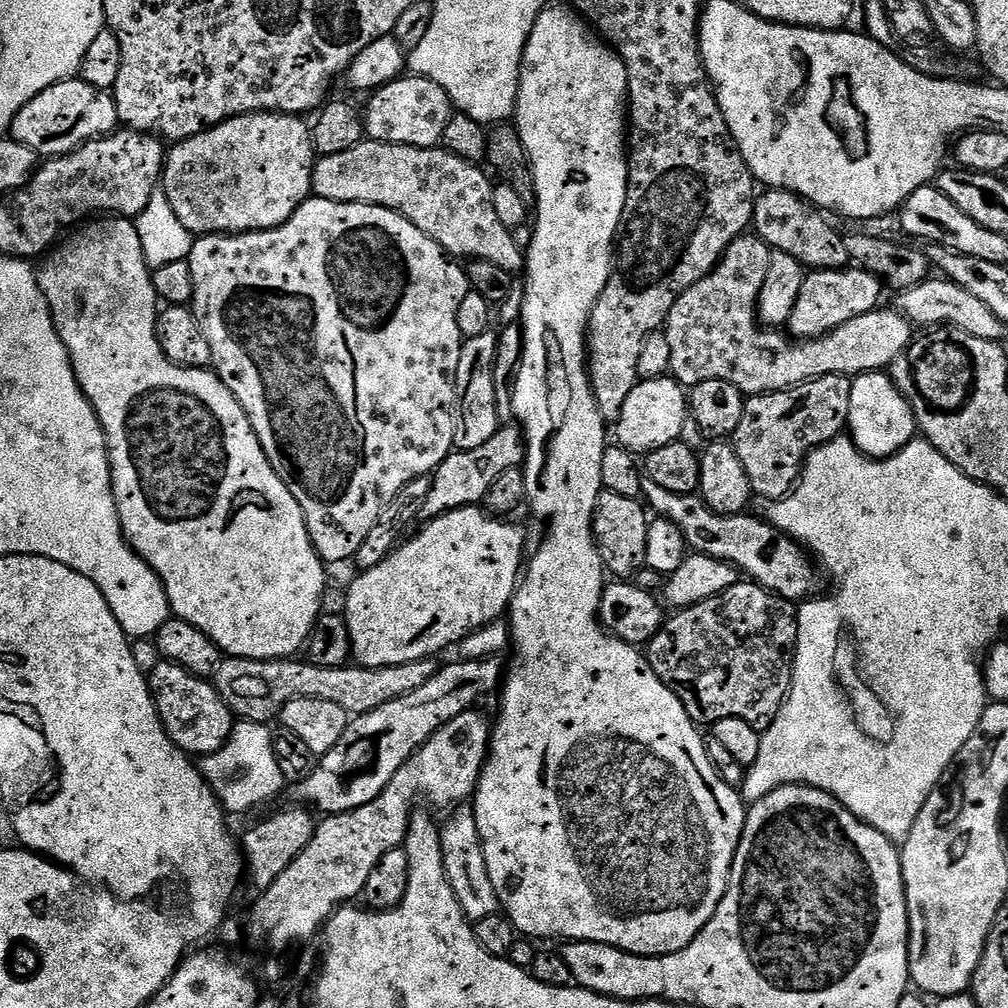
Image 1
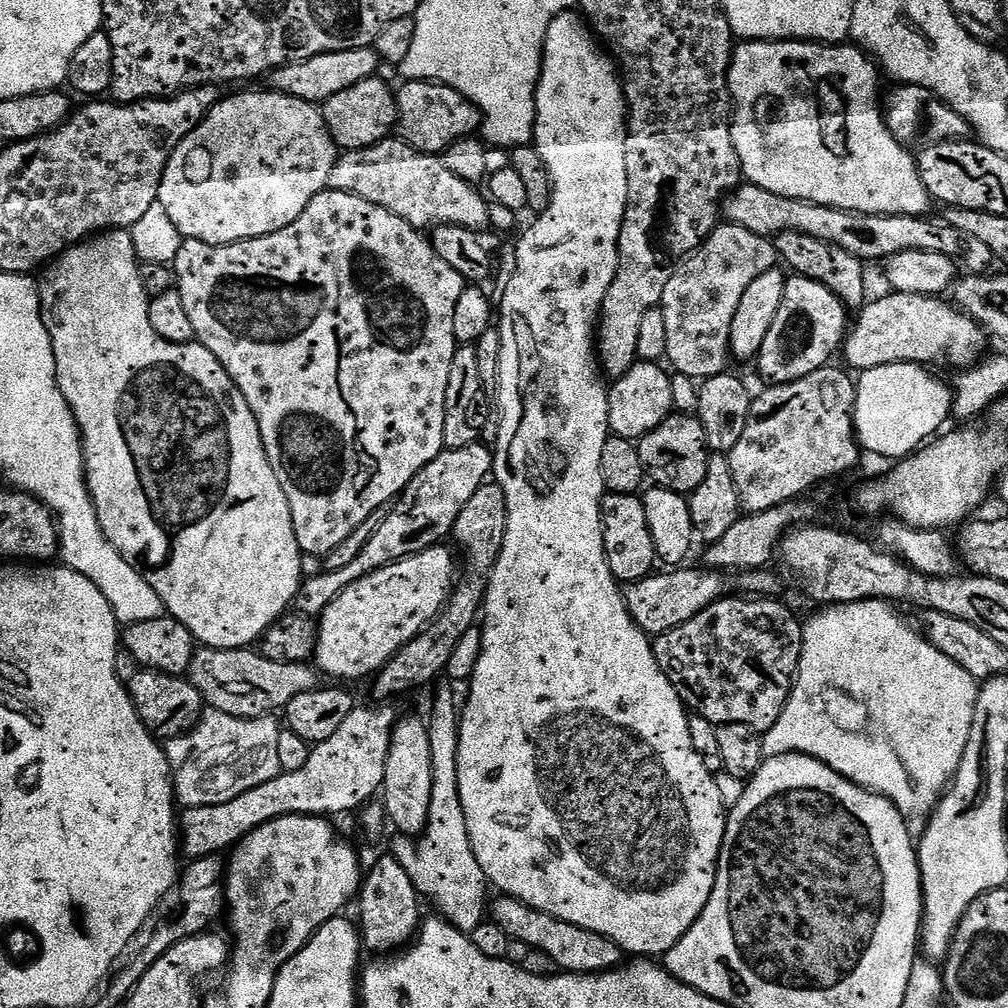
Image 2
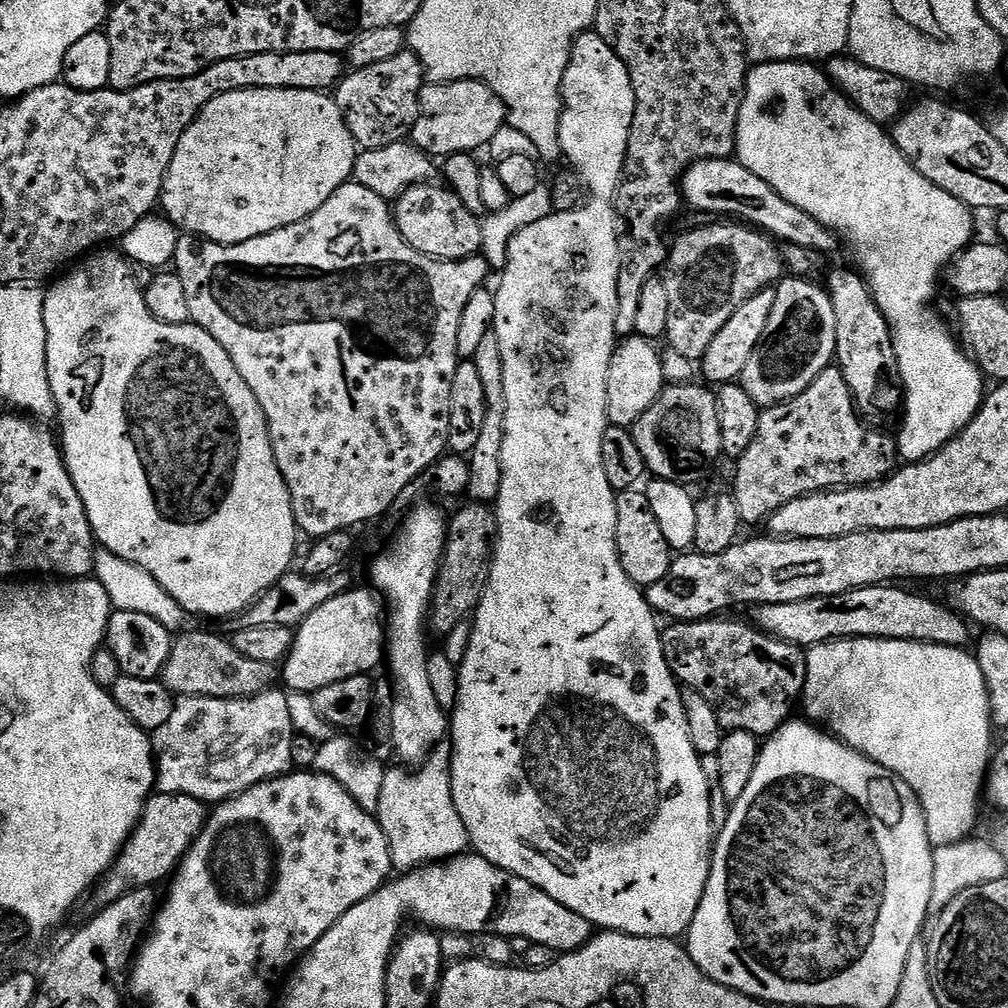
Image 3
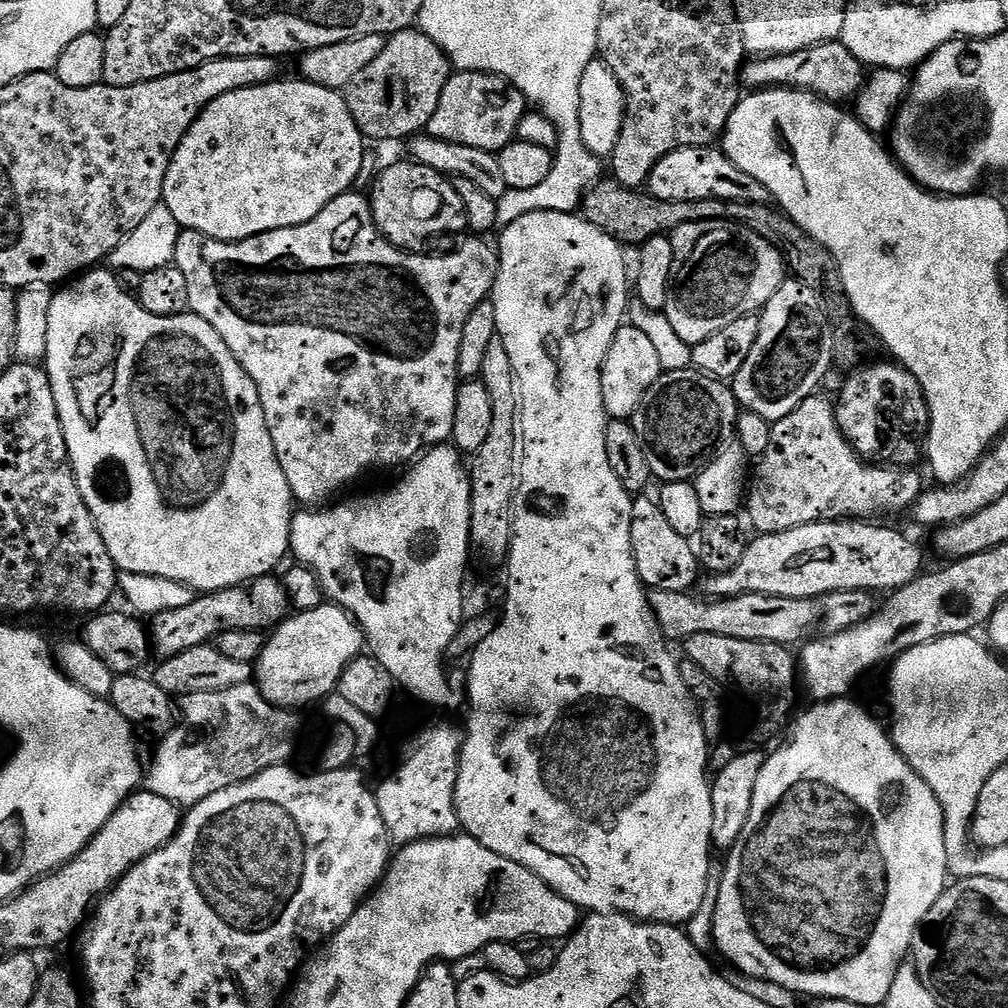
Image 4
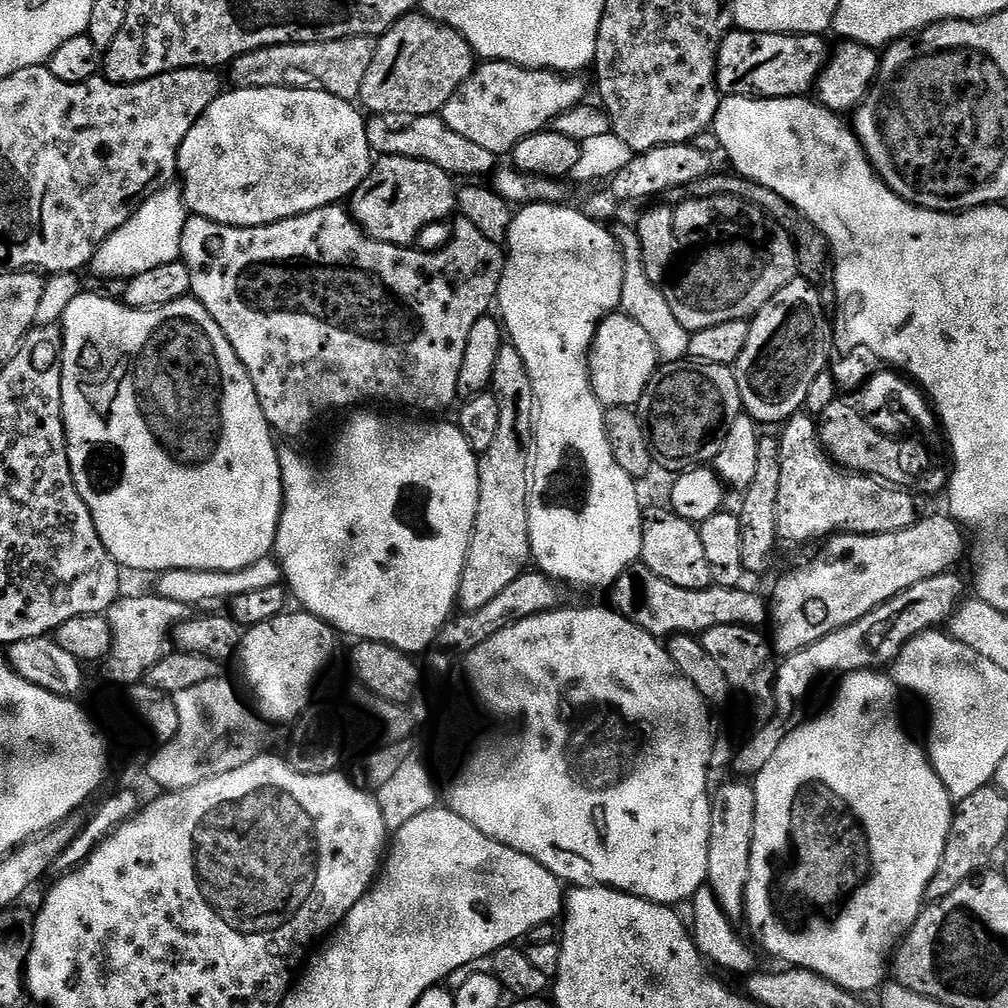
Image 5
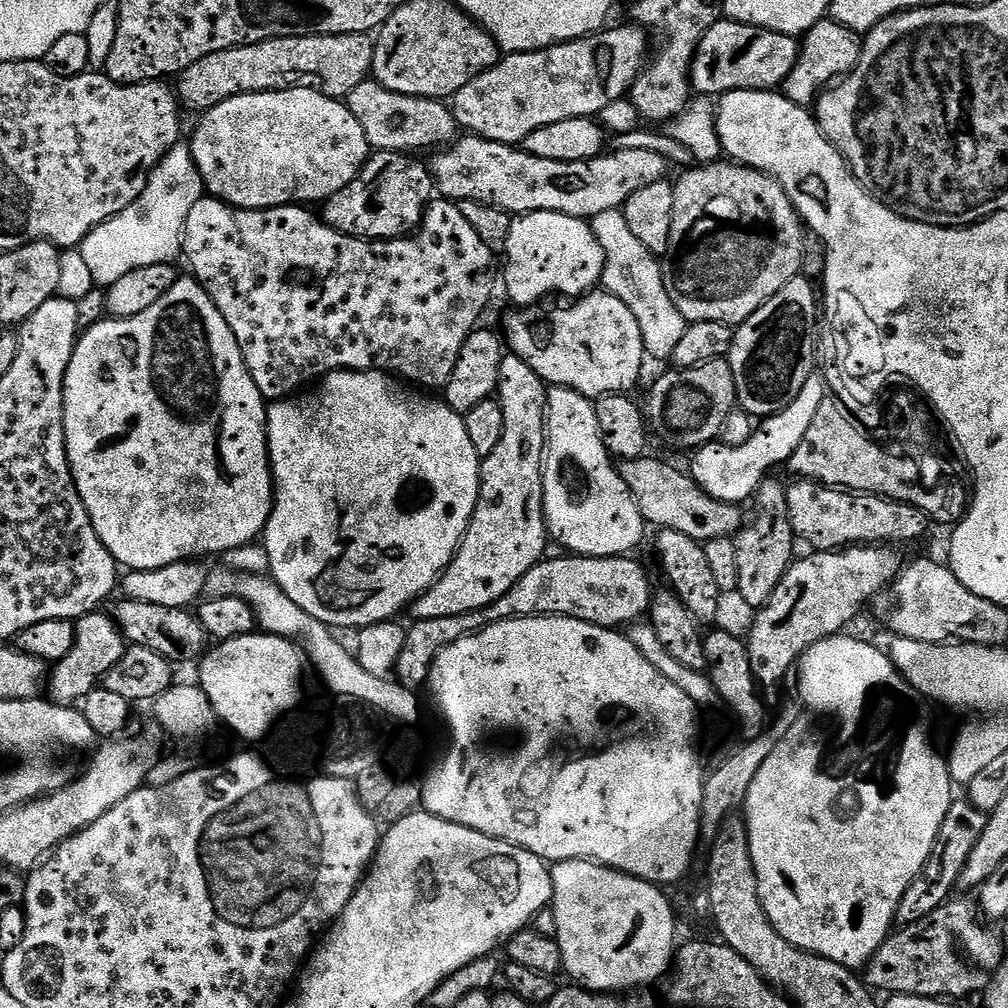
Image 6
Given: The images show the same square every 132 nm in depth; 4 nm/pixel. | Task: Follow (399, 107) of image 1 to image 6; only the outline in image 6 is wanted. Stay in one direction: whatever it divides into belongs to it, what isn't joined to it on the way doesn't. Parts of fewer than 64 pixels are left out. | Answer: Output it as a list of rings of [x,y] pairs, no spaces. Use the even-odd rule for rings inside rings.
[[[639,26],[612,27],[605,27],[580,40],[551,44],[542,50],[505,55],[490,70],[466,82],[466,86],[462,86],[462,90],[451,97],[450,107],[459,127],[474,136],[520,146],[527,136],[534,134],[534,130],[542,130],[542,126],[554,126],[554,122],[566,122],[566,118],[599,117],[606,106],[615,100],[625,99],[631,93],[633,82],[640,76],[650,56],[650,36],[645,29]]]

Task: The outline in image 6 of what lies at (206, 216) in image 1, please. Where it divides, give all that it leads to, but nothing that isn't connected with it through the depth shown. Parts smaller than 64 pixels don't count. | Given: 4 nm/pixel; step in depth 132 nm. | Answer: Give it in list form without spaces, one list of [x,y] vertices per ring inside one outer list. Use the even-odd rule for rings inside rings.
[[[287,88],[281,92],[255,92],[245,96],[235,96],[218,106],[211,108],[209,112],[199,117],[200,125],[196,133],[190,139],[192,157],[200,171],[200,177],[204,179],[204,187],[207,195],[215,196],[216,199],[231,204],[233,208],[277,208],[283,204],[299,204],[301,206],[311,205],[311,200],[323,202],[330,199],[338,190],[342,190],[356,175],[364,168],[370,155],[370,147],[366,138],[366,131],[358,118],[348,109],[343,99],[327,96],[321,92],[315,92],[309,88]]]

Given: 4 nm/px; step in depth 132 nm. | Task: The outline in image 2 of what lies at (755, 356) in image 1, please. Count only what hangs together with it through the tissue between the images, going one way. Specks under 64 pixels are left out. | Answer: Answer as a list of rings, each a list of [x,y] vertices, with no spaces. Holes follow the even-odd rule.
[[[721,223],[708,236],[708,239],[687,257],[676,269],[674,278],[666,282],[666,290],[662,294],[659,307],[666,318],[666,360],[672,363],[675,371],[689,376],[692,380],[703,382],[722,374],[729,367],[730,334],[734,314],[738,310],[738,302],[742,302],[742,294],[750,287],[750,282],[758,278],[758,274],[766,274],[766,270],[777,267],[778,257],[776,245],[769,237],[759,236],[737,224]],[[894,291],[887,295],[873,304],[865,303],[860,318],[857,322],[855,319],[854,327],[847,333],[842,356],[844,352],[849,369],[867,370],[891,364],[932,366],[935,360],[949,360],[956,370],[963,370],[980,363],[989,351],[990,337],[984,327],[958,308],[943,304],[943,299]]]

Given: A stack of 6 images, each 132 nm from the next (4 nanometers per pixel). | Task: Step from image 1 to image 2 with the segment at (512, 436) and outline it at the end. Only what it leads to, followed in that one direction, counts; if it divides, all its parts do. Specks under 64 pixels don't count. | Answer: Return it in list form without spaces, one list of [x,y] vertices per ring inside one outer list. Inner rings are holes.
[[[484,442],[461,448],[445,448],[438,454],[438,458],[434,458],[434,462],[430,462],[430,466],[422,466],[422,470],[414,474],[412,481],[388,508],[386,522],[382,522],[382,526],[374,530],[374,538],[366,542],[366,547],[358,554],[358,558],[354,558],[354,562],[342,566],[342,570],[320,570],[317,571],[317,576],[303,577],[300,595],[296,597],[294,605],[295,611],[319,618],[326,606],[330,606],[330,602],[334,602],[334,598],[338,598],[338,594],[346,590],[346,586],[354,586],[354,582],[386,566],[405,560],[407,556],[417,556],[422,550],[435,548],[441,542],[447,541],[466,502],[470,502],[478,486],[489,483],[493,475],[493,459],[493,449]]]

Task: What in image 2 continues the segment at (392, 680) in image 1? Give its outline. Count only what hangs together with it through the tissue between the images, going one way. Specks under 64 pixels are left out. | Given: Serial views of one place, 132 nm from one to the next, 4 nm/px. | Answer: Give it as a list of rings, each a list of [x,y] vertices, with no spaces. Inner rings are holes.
[[[197,647],[194,658],[190,662],[186,679],[198,690],[201,701],[211,710],[222,710],[222,714],[234,714],[247,720],[255,716],[272,716],[276,711],[287,709],[298,694],[313,692],[318,687],[318,672],[311,663],[287,664],[286,662],[270,662],[270,658],[260,655],[252,648],[205,648]]]

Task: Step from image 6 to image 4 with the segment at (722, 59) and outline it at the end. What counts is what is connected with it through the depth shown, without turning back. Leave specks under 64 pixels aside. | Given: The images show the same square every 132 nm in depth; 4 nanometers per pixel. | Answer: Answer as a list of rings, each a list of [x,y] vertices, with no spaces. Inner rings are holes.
[[[839,39],[793,52],[764,54],[759,58],[749,59],[742,69],[742,84],[745,89],[802,88],[805,92],[812,92],[823,100],[833,102],[851,101],[859,94],[865,79],[866,65],[854,58],[854,54],[850,54],[850,50],[846,50]]]

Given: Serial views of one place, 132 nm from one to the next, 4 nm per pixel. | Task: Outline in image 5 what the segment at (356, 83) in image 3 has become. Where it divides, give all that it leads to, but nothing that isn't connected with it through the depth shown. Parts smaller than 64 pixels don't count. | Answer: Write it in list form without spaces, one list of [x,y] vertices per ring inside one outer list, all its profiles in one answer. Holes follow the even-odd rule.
[[[423,14],[403,16],[379,37],[374,62],[366,70],[358,100],[369,113],[377,116],[434,116],[443,113],[446,102],[450,102],[458,86],[470,78],[476,67],[478,57],[458,30]]]

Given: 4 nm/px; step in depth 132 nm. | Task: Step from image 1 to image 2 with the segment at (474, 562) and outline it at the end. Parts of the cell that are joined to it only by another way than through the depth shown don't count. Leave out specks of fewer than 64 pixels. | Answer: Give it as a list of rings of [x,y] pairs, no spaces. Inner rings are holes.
[[[448,546],[427,548],[417,556],[407,556],[396,564],[386,566],[358,582],[354,586],[346,586],[330,606],[318,618],[320,633],[316,643],[314,664],[321,673],[328,676],[337,676],[337,681],[360,680],[363,676],[375,677],[383,668],[384,663],[394,655],[399,648],[419,634],[438,613],[443,612],[449,595],[458,580],[458,560],[452,557],[453,549]]]

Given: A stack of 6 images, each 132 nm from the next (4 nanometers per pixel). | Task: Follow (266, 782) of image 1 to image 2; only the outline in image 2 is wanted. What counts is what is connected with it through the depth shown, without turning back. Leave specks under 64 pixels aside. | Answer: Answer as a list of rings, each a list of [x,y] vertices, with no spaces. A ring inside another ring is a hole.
[[[208,710],[189,732],[167,741],[176,804],[185,809],[230,802],[230,798],[238,798],[238,794],[246,794],[246,790],[254,790],[254,786],[280,775],[278,740],[282,728],[274,721],[272,716],[247,720],[222,714],[222,710]]]

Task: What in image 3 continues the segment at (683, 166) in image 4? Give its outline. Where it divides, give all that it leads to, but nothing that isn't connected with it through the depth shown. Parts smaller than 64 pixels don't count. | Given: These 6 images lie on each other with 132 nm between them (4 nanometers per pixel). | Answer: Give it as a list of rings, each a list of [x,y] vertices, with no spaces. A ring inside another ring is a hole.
[[[735,158],[699,160],[696,164],[691,164],[684,172],[682,200],[687,207],[688,204],[692,207],[689,209],[700,214],[717,212],[720,215],[717,217],[720,218],[739,218],[745,225],[763,230],[777,241],[785,240],[785,245],[793,248],[806,246],[806,250],[825,254],[831,254],[836,248],[837,233],[822,226],[822,222],[806,214],[806,210],[794,206],[794,202],[786,202],[782,194],[778,194],[770,185],[762,182],[758,174],[746,170],[746,166]]]

